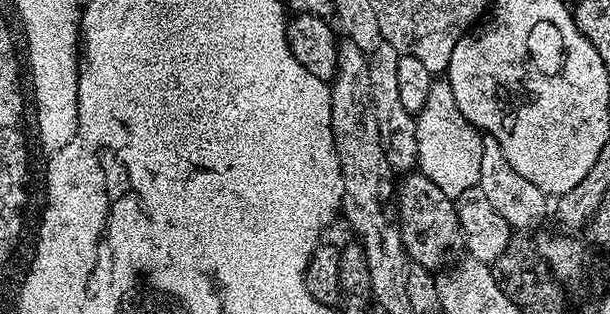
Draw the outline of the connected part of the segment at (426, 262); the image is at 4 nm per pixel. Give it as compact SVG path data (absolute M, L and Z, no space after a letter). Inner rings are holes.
M420 171L409 172L401 179L403 180L398 187L398 217L400 219L398 225L402 233L403 248L410 261L418 262L426 269L433 270L442 261L438 251L444 250L448 242L457 246L461 240L457 204ZM435 239L438 243L438 251L428 253L432 251Z

